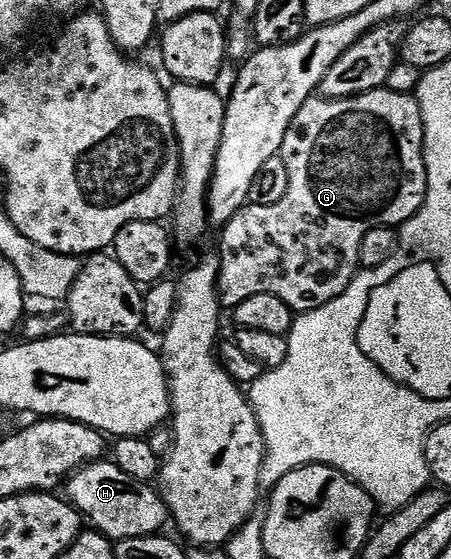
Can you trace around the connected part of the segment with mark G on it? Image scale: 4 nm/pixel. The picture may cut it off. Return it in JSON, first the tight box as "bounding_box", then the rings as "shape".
{"bounding_box":[217,88,427,313],"shape":[[[377,88],[373,92],[364,92],[362,96],[352,96],[346,100],[326,100],[310,98],[295,114],[287,134],[283,138],[283,146],[279,153],[283,166],[287,166],[287,194],[275,202],[275,206],[255,206],[246,203],[220,229],[221,256],[217,266],[217,299],[225,310],[232,310],[254,294],[275,294],[275,298],[283,298],[294,313],[310,312],[327,302],[331,302],[353,281],[359,271],[359,242],[363,242],[363,234],[372,228],[400,226],[416,214],[425,201],[427,190],[427,170],[425,169],[425,131],[423,118],[417,105],[416,95],[395,94],[390,88]]]}

